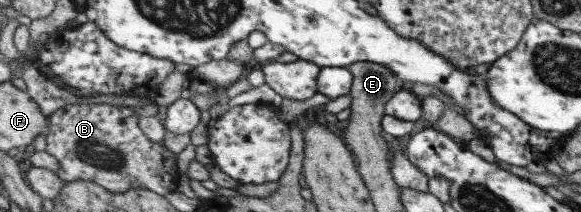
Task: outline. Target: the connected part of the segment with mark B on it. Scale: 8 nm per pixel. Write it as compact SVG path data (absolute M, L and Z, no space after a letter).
M107 103L102 104L75 104L75 105L67 105L55 112L52 112L48 115L48 125L49 130L46 133L46 151L53 157L55 157L60 163L62 170L58 170L57 174L65 181L74 181L74 180L86 180L91 181L92 183L97 183L101 185L104 189L114 193L122 193L129 189L147 189L157 194L165 196L169 191L176 190L177 182L179 177L181 176L180 170L176 167L176 154L171 153L163 142L151 142L145 136L145 133L140 129L138 125L139 116L129 109L129 107L124 106L113 106Z

